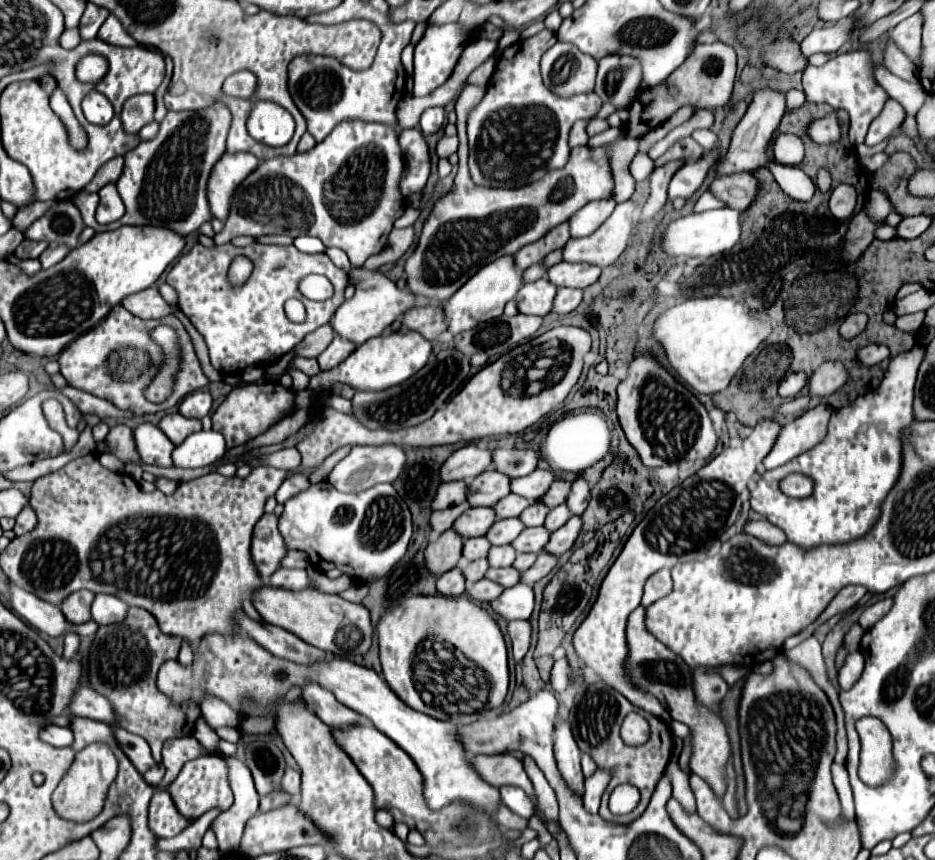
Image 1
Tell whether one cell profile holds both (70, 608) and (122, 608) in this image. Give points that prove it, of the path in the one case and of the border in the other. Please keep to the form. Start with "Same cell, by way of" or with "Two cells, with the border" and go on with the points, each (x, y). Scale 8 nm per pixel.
Two cells, with the border (92, 620), (91, 608), (92, 603), (95, 599), (95, 594)

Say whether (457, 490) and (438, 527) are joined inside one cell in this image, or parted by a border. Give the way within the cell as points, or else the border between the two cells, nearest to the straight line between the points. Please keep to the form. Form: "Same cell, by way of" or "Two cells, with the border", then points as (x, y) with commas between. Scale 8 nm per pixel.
Two cells, with the border (433, 511), (447, 509), (448, 507), (456, 506), (460, 503), (463, 503), (466, 500)

